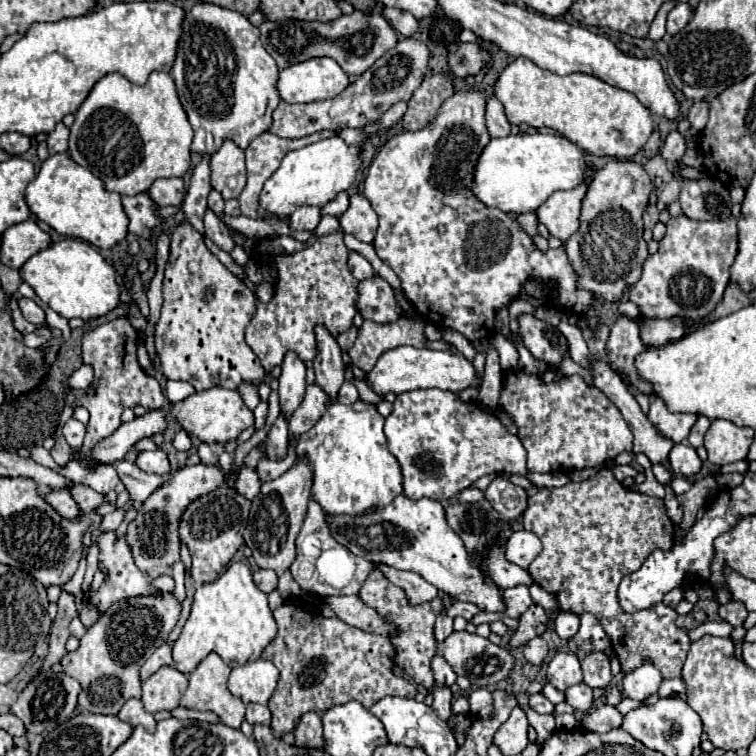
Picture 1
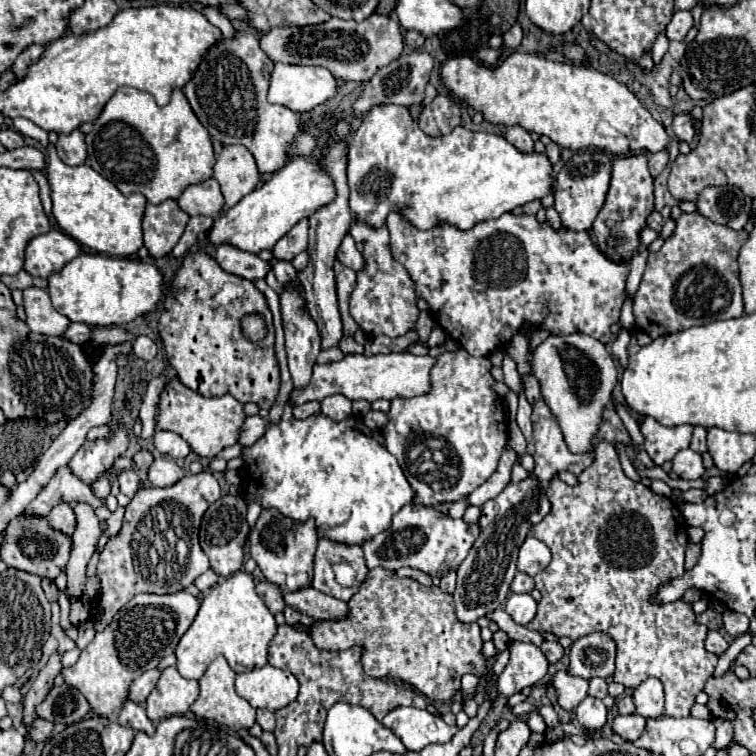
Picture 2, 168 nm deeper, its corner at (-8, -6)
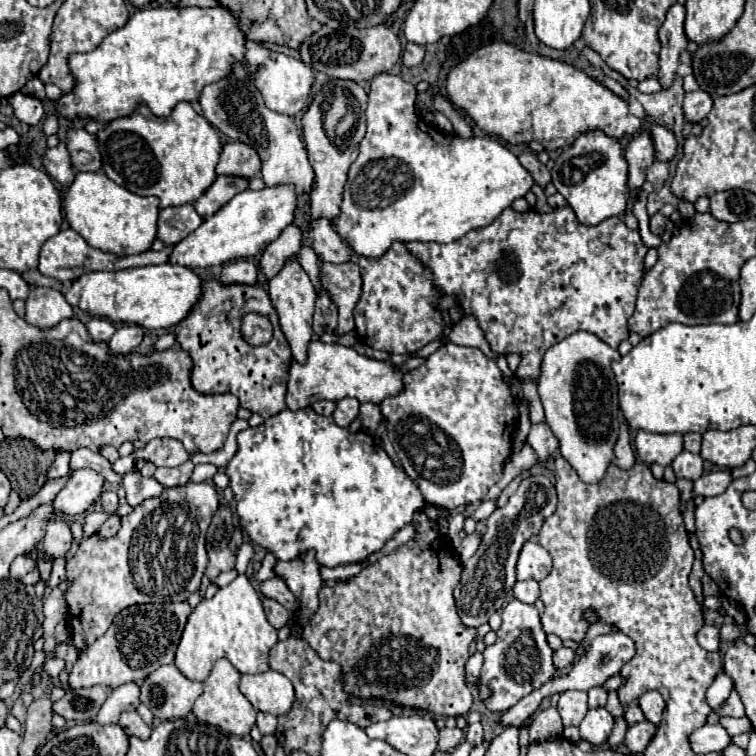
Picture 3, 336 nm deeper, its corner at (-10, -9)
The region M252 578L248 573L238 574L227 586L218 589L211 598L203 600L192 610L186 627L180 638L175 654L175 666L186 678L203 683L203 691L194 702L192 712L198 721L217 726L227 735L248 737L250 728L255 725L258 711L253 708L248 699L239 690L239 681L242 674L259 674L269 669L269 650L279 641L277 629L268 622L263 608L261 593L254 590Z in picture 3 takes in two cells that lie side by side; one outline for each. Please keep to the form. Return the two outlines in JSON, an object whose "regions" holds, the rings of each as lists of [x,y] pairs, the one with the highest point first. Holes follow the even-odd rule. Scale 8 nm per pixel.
{"regions":[[[[248,573],[238,574],[236,579],[227,586],[219,588],[211,598],[204,596],[203,600],[192,610],[175,654],[175,666],[186,678],[203,683],[208,678],[213,664],[222,658],[230,661],[241,675],[268,671],[269,650],[279,639],[277,629],[268,622],[261,600],[262,595],[254,590],[251,580]]],[[[226,658],[217,660],[206,680],[203,682],[203,691],[194,702],[192,712],[198,721],[217,726],[227,735],[248,737],[250,728],[255,725],[258,711],[253,708],[248,699],[239,690],[241,674]]]]}

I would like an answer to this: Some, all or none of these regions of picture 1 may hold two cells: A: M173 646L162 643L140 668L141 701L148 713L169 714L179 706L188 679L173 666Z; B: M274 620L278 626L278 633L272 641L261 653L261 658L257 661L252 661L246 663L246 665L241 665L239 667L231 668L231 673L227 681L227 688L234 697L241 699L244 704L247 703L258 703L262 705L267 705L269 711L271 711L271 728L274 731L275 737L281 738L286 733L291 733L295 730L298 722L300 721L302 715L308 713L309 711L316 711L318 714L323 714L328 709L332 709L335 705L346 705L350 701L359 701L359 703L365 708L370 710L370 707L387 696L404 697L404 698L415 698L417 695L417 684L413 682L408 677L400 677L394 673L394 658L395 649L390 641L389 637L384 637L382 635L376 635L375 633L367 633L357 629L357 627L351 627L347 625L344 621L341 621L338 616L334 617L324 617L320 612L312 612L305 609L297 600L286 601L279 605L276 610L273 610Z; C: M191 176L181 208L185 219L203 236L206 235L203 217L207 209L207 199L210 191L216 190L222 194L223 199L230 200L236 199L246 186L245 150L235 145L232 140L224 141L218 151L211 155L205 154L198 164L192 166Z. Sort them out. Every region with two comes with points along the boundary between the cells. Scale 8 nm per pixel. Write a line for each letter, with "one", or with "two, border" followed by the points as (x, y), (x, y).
A: two, border (172, 666), (161, 666), (141, 682)
B: two, border (261, 658), (269, 660), (278, 669), (279, 673), (276, 686), (267, 704)
C: two, border (210, 155), (210, 184), (213, 189)

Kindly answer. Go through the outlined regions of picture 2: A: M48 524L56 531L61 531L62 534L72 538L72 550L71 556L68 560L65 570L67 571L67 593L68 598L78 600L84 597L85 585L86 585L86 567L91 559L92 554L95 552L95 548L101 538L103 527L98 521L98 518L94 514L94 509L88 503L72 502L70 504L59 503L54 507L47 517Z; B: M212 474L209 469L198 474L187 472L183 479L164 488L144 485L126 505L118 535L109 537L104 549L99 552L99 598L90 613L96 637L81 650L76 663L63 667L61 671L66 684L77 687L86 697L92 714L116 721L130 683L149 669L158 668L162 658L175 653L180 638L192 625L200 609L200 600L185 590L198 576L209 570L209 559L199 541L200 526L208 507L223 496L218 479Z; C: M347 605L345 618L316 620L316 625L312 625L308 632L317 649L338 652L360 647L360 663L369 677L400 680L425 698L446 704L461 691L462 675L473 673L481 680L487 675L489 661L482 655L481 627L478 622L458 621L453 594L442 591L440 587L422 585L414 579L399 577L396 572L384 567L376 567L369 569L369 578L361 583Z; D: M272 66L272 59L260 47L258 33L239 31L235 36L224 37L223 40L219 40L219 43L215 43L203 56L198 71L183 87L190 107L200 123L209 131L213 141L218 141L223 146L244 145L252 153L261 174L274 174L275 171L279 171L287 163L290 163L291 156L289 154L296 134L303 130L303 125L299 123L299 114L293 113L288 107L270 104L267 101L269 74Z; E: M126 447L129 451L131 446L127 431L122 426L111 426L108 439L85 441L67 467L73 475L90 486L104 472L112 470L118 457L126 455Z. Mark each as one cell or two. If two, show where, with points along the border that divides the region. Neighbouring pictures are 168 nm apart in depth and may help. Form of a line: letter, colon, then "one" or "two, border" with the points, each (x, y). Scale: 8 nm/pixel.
A: two, border (69, 504), (69, 507), (74, 512), (76, 521), (71, 534), (72, 537)
B: two, border (184, 590), (168, 594), (136, 594), (101, 631), (97, 632)
C: one
D: one
E: one

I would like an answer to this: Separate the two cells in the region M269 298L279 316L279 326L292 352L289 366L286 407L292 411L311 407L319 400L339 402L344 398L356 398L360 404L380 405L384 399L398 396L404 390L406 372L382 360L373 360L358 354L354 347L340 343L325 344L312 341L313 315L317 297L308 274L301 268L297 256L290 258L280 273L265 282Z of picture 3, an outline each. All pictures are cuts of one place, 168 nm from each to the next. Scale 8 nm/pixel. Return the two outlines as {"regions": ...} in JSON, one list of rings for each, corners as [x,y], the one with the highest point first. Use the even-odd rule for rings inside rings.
{"regions":[[[[293,256],[280,270],[280,273],[271,278],[270,281],[265,282],[265,286],[279,316],[279,326],[290,346],[292,359],[301,365],[305,364],[308,359],[308,347],[312,341],[312,334],[314,334],[312,323],[317,297],[314,285],[312,285],[306,271],[298,263],[297,256]]],[[[320,340],[311,341],[308,347],[308,359],[305,364],[301,365],[299,362],[291,359],[285,396],[286,407],[295,411],[311,407],[313,402],[318,402],[319,400],[339,402],[344,398],[356,398],[361,405],[364,403],[380,405],[387,397],[401,394],[402,390],[404,390],[406,377],[404,370],[400,370],[400,368],[390,364],[390,362],[373,360],[358,353],[354,350],[354,347],[342,346],[340,343],[325,344]]]]}

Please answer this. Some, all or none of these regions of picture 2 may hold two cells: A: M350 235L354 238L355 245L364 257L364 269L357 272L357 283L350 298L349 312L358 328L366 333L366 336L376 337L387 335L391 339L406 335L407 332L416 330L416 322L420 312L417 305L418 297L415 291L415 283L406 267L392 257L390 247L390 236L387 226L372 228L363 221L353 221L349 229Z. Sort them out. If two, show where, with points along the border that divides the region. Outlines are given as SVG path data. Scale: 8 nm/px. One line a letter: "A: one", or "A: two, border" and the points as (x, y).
A: one

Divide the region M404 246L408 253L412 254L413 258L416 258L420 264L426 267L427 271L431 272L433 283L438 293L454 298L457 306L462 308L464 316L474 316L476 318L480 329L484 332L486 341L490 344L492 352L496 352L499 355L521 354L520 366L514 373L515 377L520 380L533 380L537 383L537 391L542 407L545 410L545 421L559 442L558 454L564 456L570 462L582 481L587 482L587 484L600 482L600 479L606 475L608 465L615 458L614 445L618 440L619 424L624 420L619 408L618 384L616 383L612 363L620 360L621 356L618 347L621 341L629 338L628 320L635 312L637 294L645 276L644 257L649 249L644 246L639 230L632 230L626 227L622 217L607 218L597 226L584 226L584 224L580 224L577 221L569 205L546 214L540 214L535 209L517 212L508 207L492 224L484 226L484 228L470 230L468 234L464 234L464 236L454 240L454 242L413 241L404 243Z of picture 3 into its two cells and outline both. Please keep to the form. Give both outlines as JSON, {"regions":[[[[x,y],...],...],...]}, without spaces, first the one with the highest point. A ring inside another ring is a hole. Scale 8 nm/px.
{"regions":[[[[569,205],[546,214],[540,214],[540,212],[535,211],[535,209],[517,212],[512,210],[511,207],[508,207],[508,209],[505,209],[503,214],[500,214],[500,217],[496,218],[492,224],[484,226],[484,228],[470,230],[468,234],[464,234],[464,236],[458,238],[458,240],[454,240],[454,242],[438,243],[413,241],[404,243],[404,246],[406,250],[408,250],[408,253],[412,254],[413,258],[416,258],[420,264],[426,267],[427,271],[431,272],[433,283],[438,293],[454,298],[457,306],[462,308],[464,316],[474,316],[474,318],[476,318],[480,329],[484,332],[486,341],[490,344],[492,352],[496,352],[499,355],[508,355],[510,353],[521,354],[520,366],[514,373],[515,377],[520,380],[533,380],[535,382],[537,378],[539,378],[540,366],[545,352],[551,348],[552,345],[570,336],[570,334],[575,334],[579,331],[590,332],[590,334],[594,334],[594,336],[600,338],[602,342],[608,344],[608,346],[612,347],[614,350],[618,349],[621,341],[629,338],[630,331],[628,329],[628,320],[632,317],[633,312],[635,312],[637,294],[642,279],[644,279],[645,276],[644,257],[649,250],[644,246],[639,230],[632,230],[626,227],[622,217],[607,218],[597,226],[584,226],[584,224],[580,224],[580,222],[577,221]]],[[[579,331],[552,345],[545,352],[536,381],[537,391],[545,410],[545,421],[559,442],[558,454],[570,462],[581,480],[587,484],[600,482],[606,475],[608,465],[615,458],[614,445],[618,440],[619,424],[624,419],[619,408],[618,384],[612,363],[620,358],[618,349],[612,349],[590,332]]]]}

